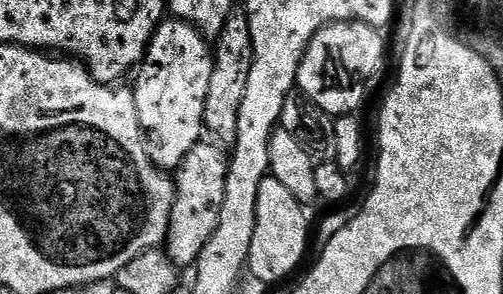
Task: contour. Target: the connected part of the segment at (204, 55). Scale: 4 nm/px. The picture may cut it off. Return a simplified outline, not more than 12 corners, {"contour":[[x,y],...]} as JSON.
{"contour":[[166,18],[132,84],[157,168],[203,139],[211,41]]}

